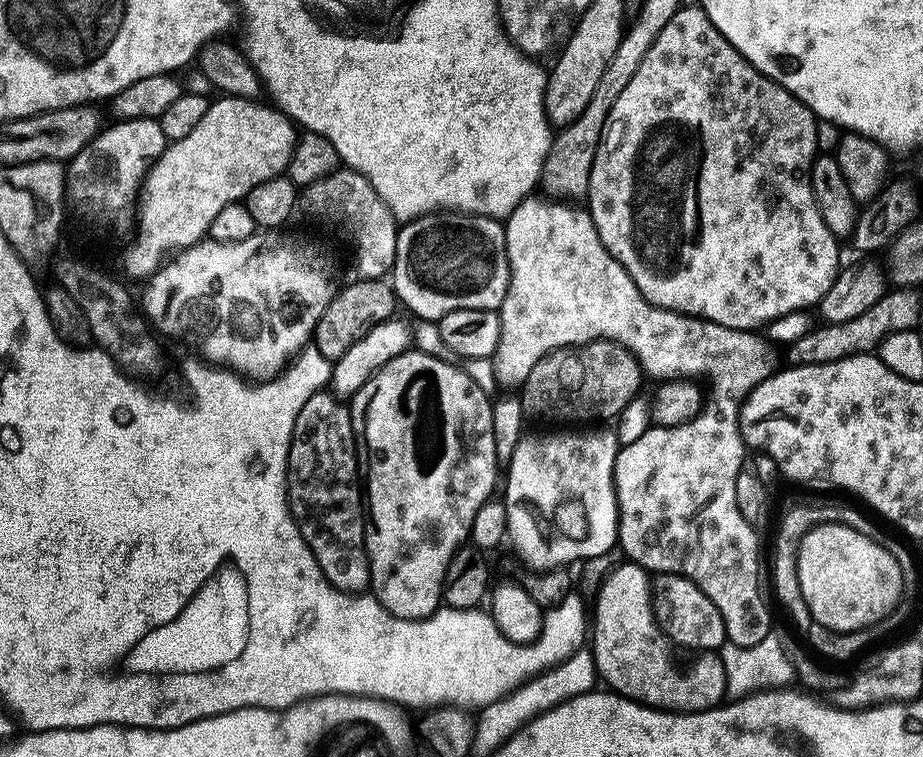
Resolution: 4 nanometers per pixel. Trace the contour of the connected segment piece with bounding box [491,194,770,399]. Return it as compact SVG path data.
M533 194L523 200L506 218L506 250L510 262L510 282L506 298L498 310L500 313L500 337L496 355L491 357L496 371L497 385L523 385L524 380L534 370L534 366L544 355L555 348L571 348L578 344L589 344L591 340L614 340L626 346L636 356L641 368L649 377L657 376L660 382L680 378L704 378L704 368L708 364L720 364L712 356L720 356L728 348L728 360L724 368L736 368L736 396L745 399L763 382L765 373L756 372L756 364L767 358L769 343L763 337L756 337L740 328L720 332L715 319L687 316L681 312L671 312L648 303L638 286L626 274L623 266L602 246L596 227L587 207L575 208L575 203L561 202L556 198L545 198Z

